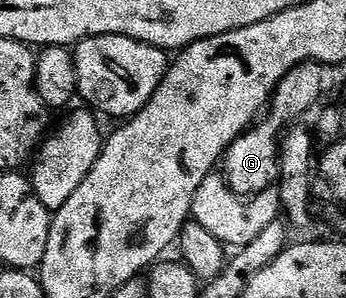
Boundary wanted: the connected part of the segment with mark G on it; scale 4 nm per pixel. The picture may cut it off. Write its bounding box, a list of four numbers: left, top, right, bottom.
[223,63,325,197]

